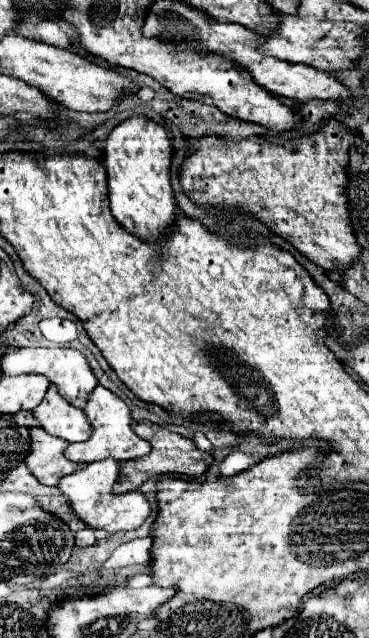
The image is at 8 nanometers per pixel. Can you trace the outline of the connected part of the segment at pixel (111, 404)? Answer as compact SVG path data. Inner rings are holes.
M96 386L94 392L88 396L88 404L84 408L90 424L94 426L92 438L86 442L78 442L78 444L70 444L64 454L74 460L74 462L96 462L96 460L106 460L106 458L114 458L114 460L132 460L138 456L144 456L152 450L152 446L136 436L136 432L132 430L132 418L130 418L130 408L124 400L120 400L116 394L112 394L108 388L104 386Z

